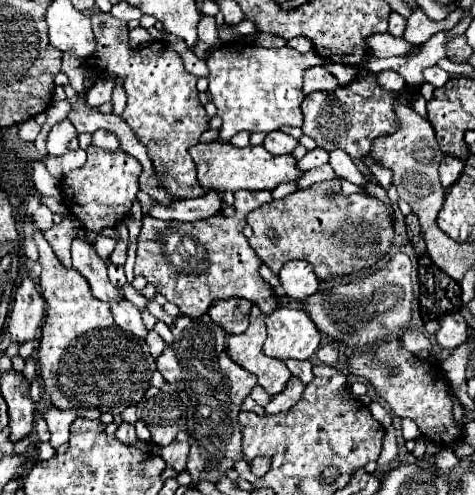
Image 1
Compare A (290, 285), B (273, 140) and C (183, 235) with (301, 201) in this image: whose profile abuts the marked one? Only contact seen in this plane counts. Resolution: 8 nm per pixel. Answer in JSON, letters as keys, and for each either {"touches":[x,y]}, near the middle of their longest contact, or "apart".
{"A":{"touches":[304,260]},"B":"apart","C":{"touches":[256,208]}}

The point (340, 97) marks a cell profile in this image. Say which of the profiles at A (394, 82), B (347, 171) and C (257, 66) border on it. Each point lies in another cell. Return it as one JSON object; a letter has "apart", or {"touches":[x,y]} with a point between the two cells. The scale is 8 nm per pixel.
{"A":{"touches":[385,89]},"B":{"touches":[344,152]},"C":{"touches":[301,111]}}

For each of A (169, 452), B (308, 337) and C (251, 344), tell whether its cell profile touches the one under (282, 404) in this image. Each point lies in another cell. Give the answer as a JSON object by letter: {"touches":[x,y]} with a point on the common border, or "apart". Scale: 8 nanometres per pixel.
{"A":"apart","B":"apart","C":{"touches":[284,389]}}

